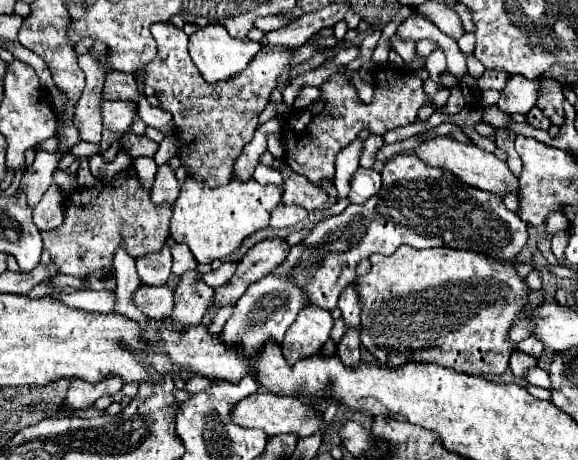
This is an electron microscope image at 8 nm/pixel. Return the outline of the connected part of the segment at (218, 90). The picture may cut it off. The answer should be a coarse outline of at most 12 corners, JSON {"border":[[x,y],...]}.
{"border":[[150,26],[144,84],[172,114],[188,176],[228,184],[288,48],[208,84],[188,36]]}

